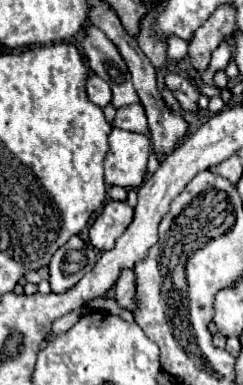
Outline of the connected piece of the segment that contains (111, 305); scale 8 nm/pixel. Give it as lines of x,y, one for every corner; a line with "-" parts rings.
98,298
98,300
92,300
92,302
90,302
90,308
92,308
92,310
100,310
100,312
104,310
104,312
117,315
126,321
134,322
133,314
129,310
120,307
117,301
112,298

